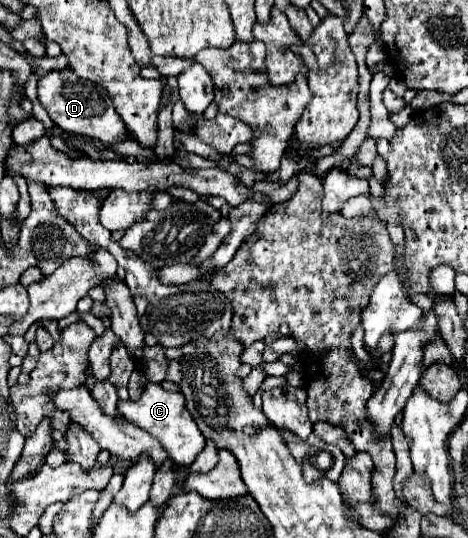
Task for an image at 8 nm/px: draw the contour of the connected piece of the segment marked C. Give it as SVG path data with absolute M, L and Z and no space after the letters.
M146 383L144 393L138 401L120 401L120 413L126 421L138 425L140 429L148 431L152 437L156 437L168 455L174 459L176 465L188 467L194 463L196 455L204 449L206 439L200 433L196 421L190 417L190 411L186 409L186 401L182 393L166 391L158 383Z

